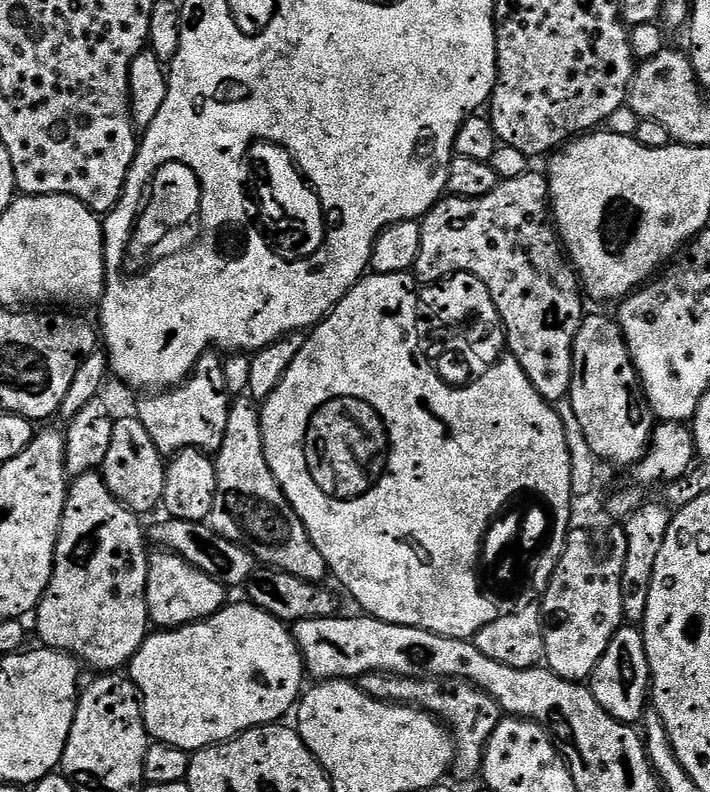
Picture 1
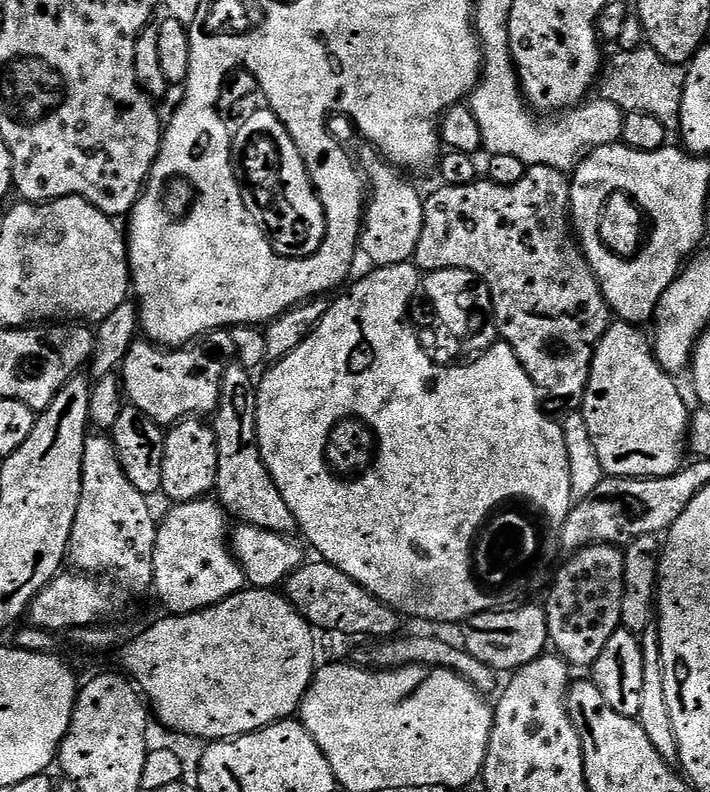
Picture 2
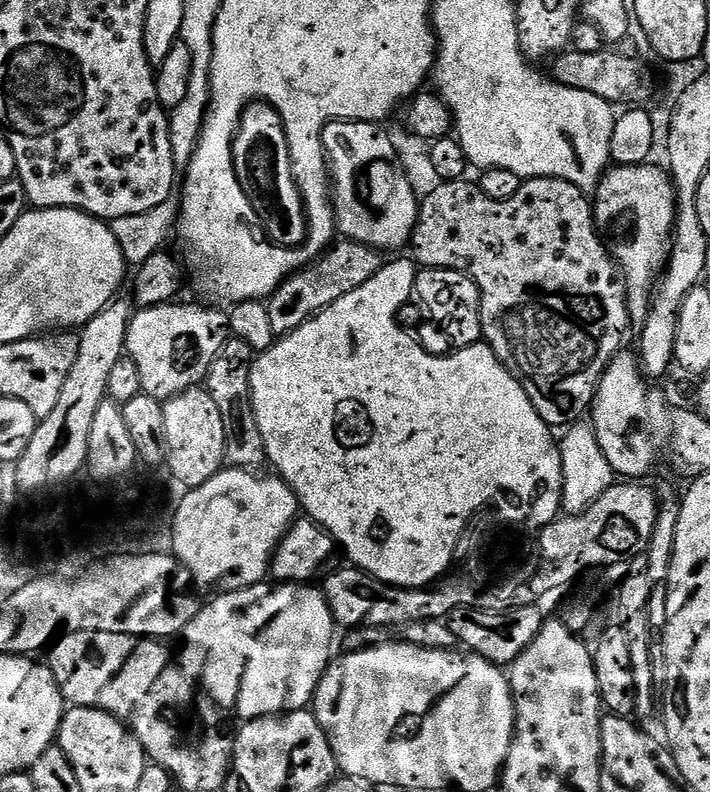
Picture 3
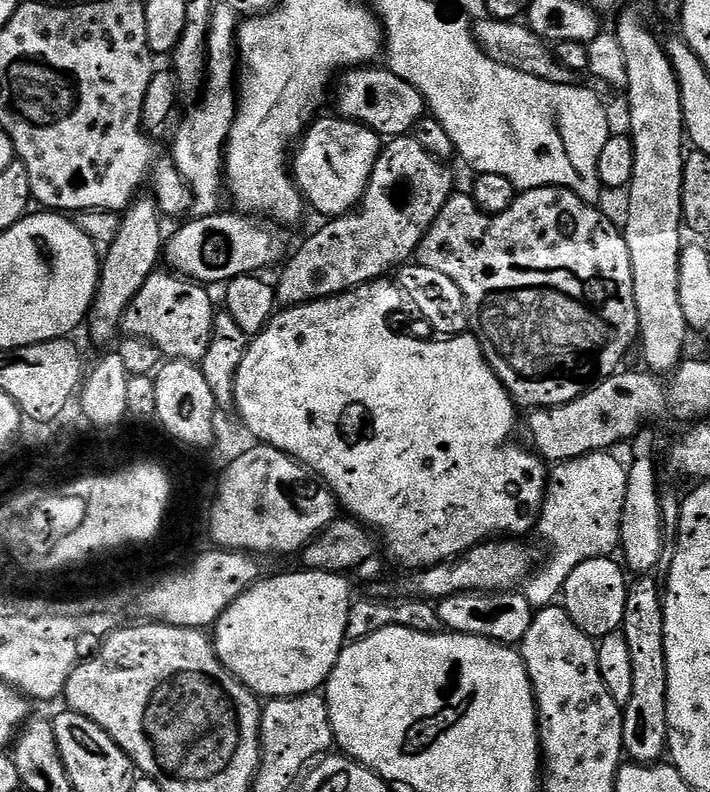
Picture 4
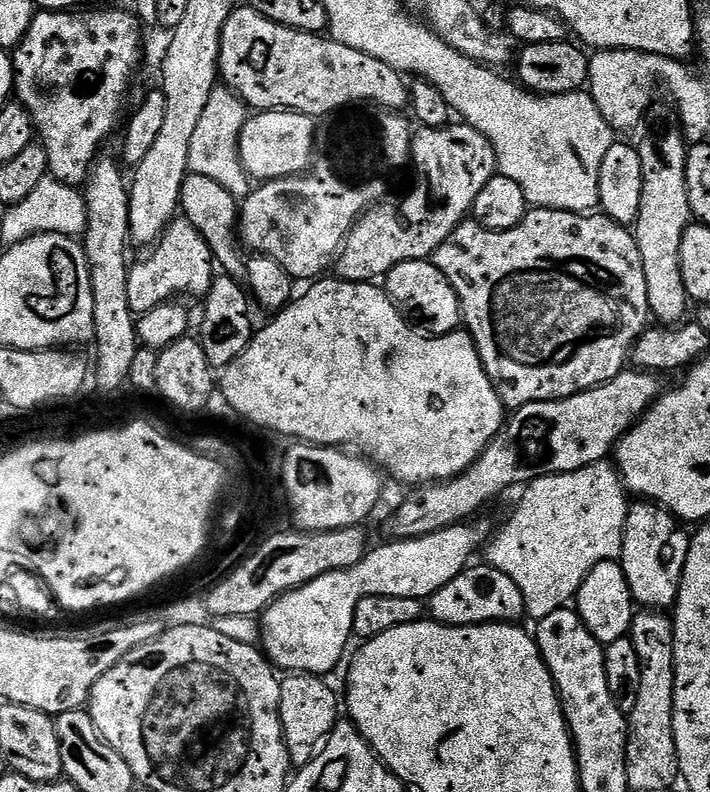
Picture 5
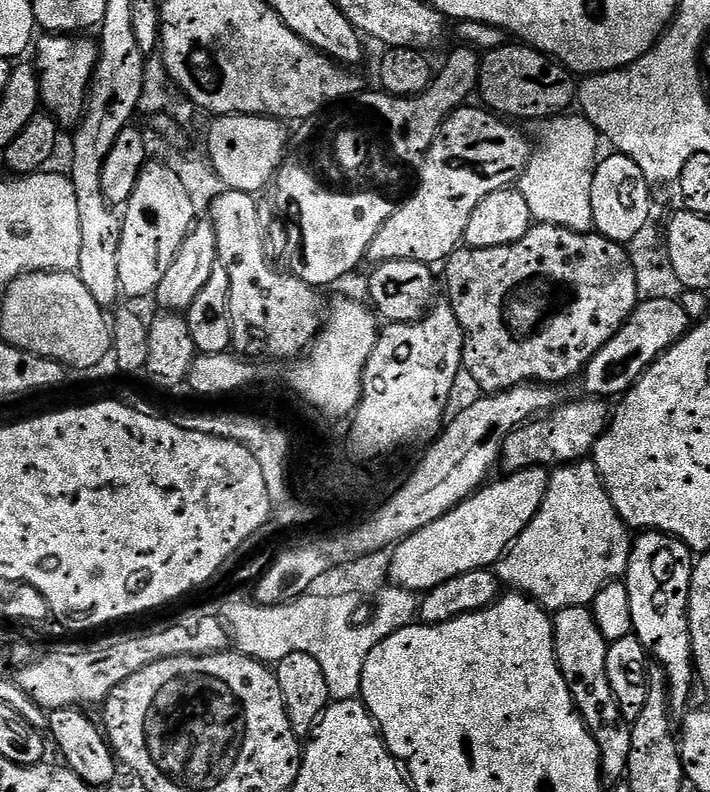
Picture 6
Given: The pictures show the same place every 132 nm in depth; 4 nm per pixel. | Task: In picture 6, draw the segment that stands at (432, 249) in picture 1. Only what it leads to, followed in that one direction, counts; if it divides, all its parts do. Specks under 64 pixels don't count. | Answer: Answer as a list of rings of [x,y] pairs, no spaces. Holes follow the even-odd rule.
[[[536,224],[526,238],[506,246],[461,246],[448,257],[444,270],[448,279],[446,300],[465,333],[463,367],[484,394],[505,392],[525,382],[560,386],[571,376],[579,377],[641,299],[625,245],[615,244],[595,231],[575,232],[556,224]]]

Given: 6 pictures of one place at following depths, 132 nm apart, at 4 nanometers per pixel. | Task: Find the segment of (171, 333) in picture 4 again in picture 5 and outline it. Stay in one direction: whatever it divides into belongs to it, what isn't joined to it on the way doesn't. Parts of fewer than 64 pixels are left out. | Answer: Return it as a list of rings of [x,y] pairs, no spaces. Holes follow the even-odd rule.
[[[173,220],[149,252],[152,253],[145,260],[137,264],[135,261],[128,269],[126,298],[134,314],[149,312],[154,310],[154,306],[184,298],[180,296],[203,298],[208,295],[214,279],[214,257],[202,234],[198,234],[187,220]]]

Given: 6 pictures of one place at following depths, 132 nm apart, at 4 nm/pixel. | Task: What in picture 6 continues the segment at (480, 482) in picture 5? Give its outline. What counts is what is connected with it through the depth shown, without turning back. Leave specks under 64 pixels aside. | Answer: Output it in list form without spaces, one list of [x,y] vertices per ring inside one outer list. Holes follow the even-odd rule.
[[[583,398],[573,404],[561,403],[543,418],[533,418],[519,425],[506,438],[502,453],[502,468],[505,473],[520,472],[523,468],[563,466],[580,462],[593,451],[598,438],[610,423],[610,408],[600,398]]]

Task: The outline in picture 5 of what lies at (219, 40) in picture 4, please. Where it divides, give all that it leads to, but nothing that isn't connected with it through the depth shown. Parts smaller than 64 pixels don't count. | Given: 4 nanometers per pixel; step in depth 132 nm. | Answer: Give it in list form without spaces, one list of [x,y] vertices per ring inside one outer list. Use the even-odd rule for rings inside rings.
[[[227,90],[213,91],[190,138],[189,169],[197,177],[218,182],[218,186],[222,186],[231,196],[237,198],[247,196],[250,191],[250,178],[240,165],[238,149],[240,131],[249,118],[244,102],[235,93]]]

